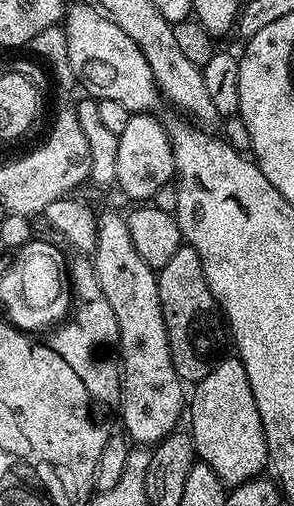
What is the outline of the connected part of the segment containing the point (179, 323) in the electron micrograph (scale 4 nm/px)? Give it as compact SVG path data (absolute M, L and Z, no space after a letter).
M186 243L180 245L178 251L157 271L159 278L159 298L161 299L161 311L165 319L165 331L169 335L169 347L171 348L171 358L173 367L177 375L185 383L197 383L213 371L213 367L218 365L225 356L223 344L228 344L229 333L225 328L225 318L219 311L219 305L213 299L213 291L209 291L209 283L205 279L205 271L201 267L201 259L197 251Z

